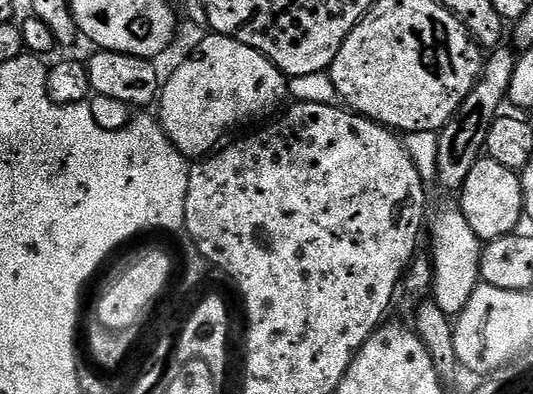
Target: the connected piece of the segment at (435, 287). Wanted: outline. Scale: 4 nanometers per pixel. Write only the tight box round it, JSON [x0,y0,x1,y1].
[430,206,482,317]

